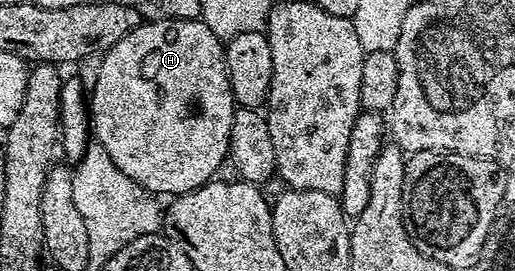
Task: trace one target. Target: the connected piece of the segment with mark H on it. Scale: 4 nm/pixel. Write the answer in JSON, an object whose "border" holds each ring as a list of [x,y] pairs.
{"border":[[[159,17],[157,21],[143,21],[142,25],[135,28],[134,31],[128,31],[114,47],[101,55],[98,75],[88,94],[89,119],[92,123],[93,137],[102,145],[104,152],[108,152],[108,156],[112,156],[112,164],[116,164],[116,168],[120,168],[120,172],[124,172],[124,176],[128,176],[155,196],[163,196],[162,194],[177,196],[200,189],[205,182],[211,181],[217,175],[214,173],[221,168],[222,162],[224,166],[230,152],[232,120],[234,119],[236,103],[232,96],[232,88],[226,71],[224,42],[217,38],[201,20],[193,22],[192,20],[172,20],[171,18]]]}

